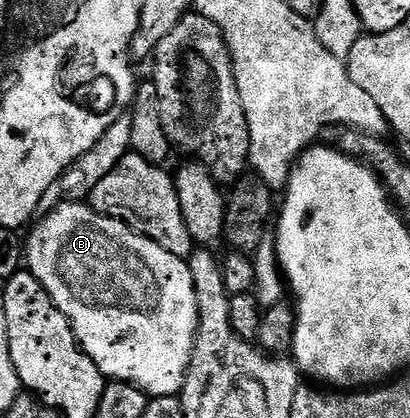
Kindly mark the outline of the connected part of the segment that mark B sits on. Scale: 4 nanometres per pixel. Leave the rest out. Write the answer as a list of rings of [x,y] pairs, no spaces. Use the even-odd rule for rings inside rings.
[[[61,203],[39,221],[40,225],[33,224],[32,234],[26,237],[27,272],[42,283],[58,311],[66,315],[86,356],[105,378],[133,385],[149,398],[177,396],[191,367],[199,329],[198,300],[187,260],[170,255],[125,221],[95,213],[88,203]]]

